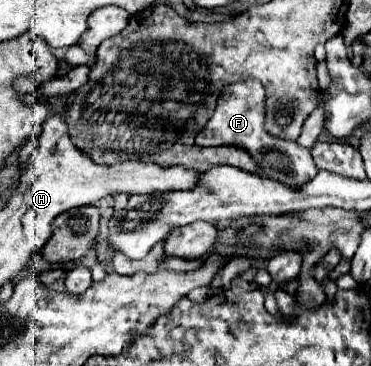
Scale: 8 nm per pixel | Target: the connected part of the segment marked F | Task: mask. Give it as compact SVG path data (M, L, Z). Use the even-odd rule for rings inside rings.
M257 80L235 82L225 88L225 92L217 100L215 114L205 124L205 128L196 133L195 144L199 146L221 146L221 144L241 146L257 162L261 174L271 176L279 180L281 184L289 184L293 188L305 184L307 180L315 176L315 172L319 172L309 148L303 148L295 140L283 140L283 138L271 136L265 130L265 88Z

